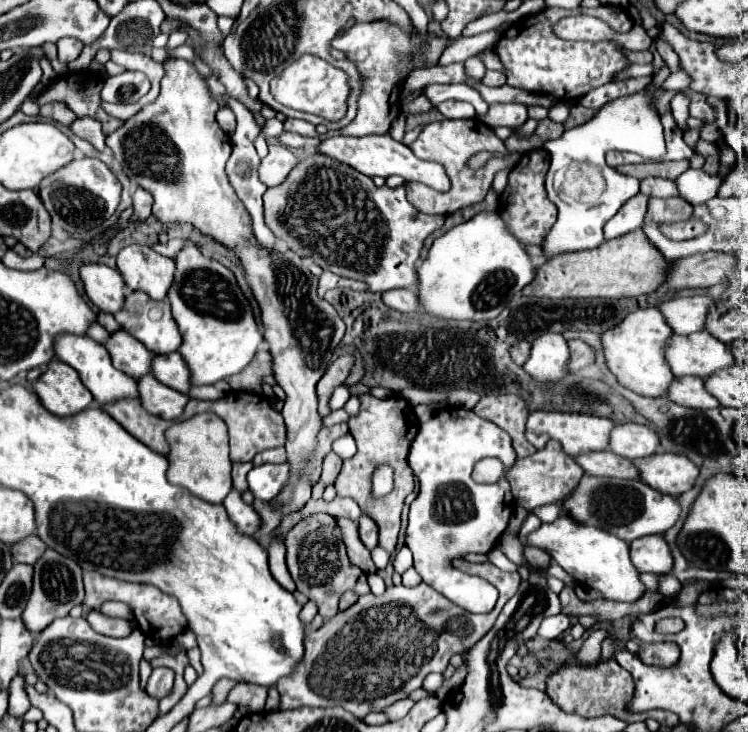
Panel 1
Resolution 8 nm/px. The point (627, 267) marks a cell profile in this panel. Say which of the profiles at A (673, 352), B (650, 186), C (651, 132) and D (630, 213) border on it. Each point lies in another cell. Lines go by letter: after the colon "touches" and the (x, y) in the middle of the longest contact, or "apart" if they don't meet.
A: apart
B: apart
C: touches (576, 250)
D: touches (624, 234)

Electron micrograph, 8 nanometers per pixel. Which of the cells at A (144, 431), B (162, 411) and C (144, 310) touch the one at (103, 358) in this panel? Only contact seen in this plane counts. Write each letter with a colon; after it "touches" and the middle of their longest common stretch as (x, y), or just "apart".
A: touches (122, 398)
B: touches (137, 389)
C: apart

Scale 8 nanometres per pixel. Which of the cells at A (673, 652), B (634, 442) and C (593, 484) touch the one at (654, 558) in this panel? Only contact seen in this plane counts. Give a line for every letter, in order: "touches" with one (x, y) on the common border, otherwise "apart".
A: apart
B: apart
C: touches (646, 535)

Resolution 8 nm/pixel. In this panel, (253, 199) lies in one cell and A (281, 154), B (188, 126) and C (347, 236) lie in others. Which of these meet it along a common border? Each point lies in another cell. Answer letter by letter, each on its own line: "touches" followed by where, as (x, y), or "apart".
A: touches (258, 176)
B: touches (242, 201)
C: touches (263, 215)

